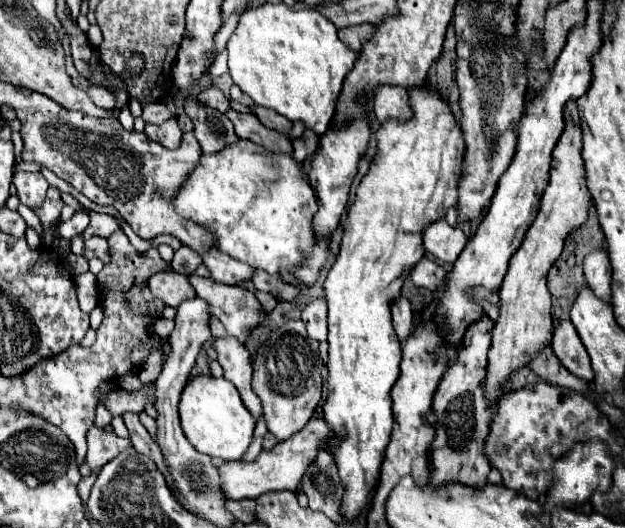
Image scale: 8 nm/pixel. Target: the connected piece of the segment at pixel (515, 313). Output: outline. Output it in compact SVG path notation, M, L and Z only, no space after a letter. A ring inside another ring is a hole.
M568 101L564 109L564 133L552 151L550 183L542 195L540 211L530 225L520 249L512 255L508 273L500 285L500 317L492 331L492 349L488 351L488 379L486 397L492 405L502 395L502 383L512 371L526 365L538 349L550 345L552 339L552 313L550 313L550 291L546 289L546 275L554 261L564 249L566 237L588 219L592 205L590 191L586 187L584 161L582 161L582 129L576 101Z

